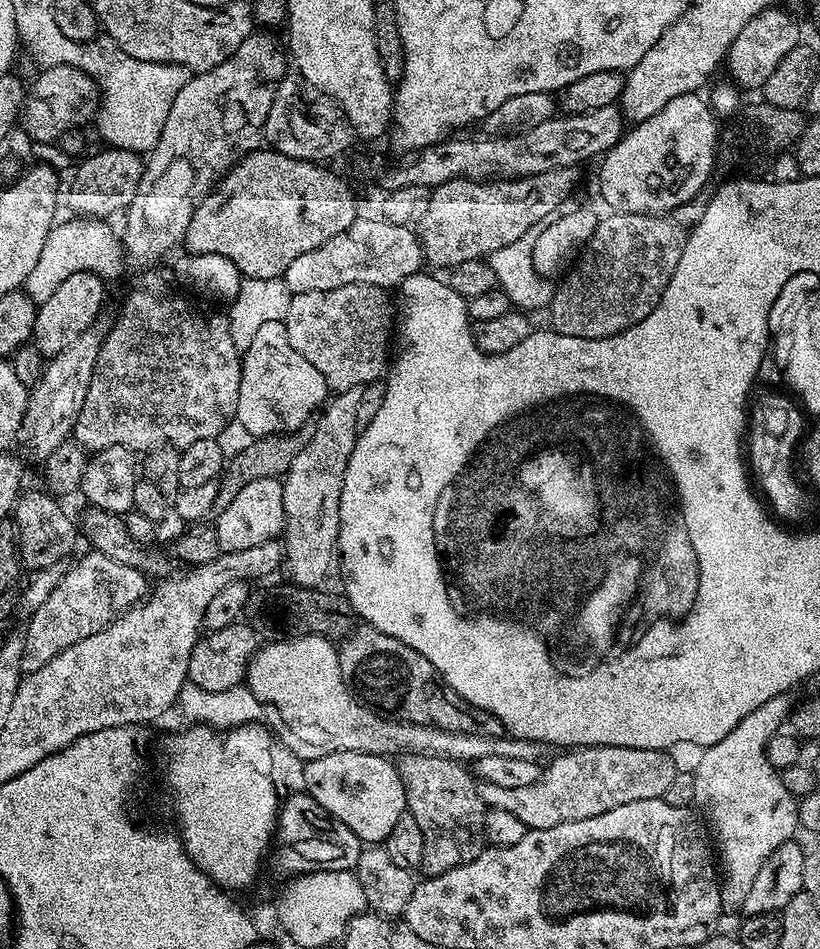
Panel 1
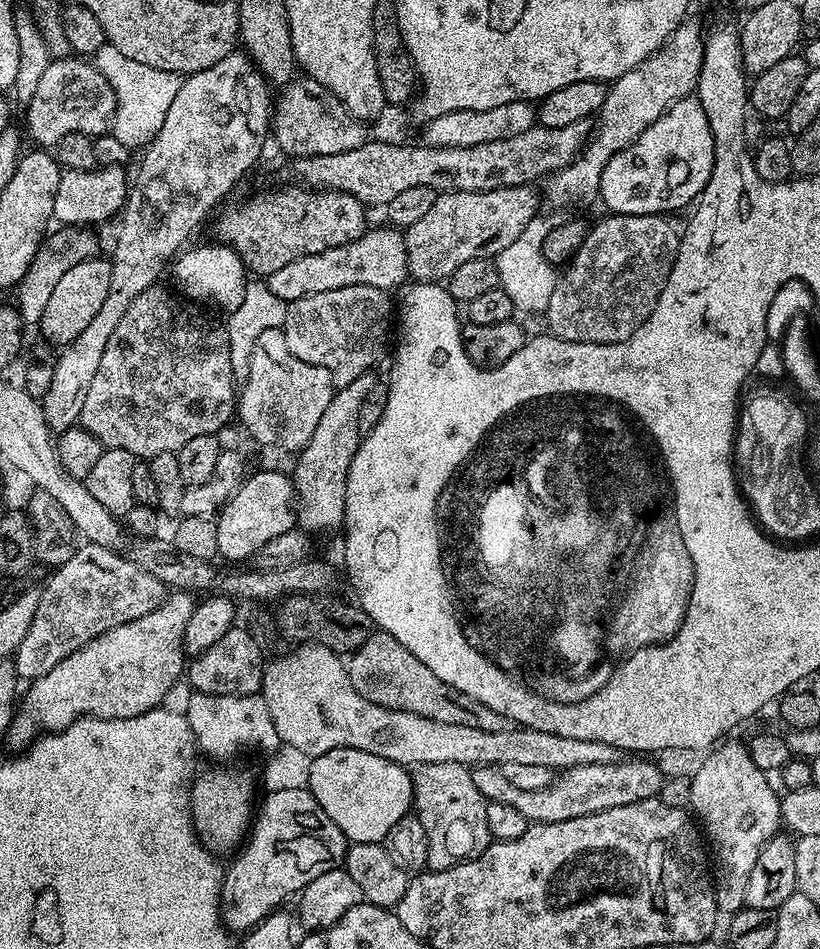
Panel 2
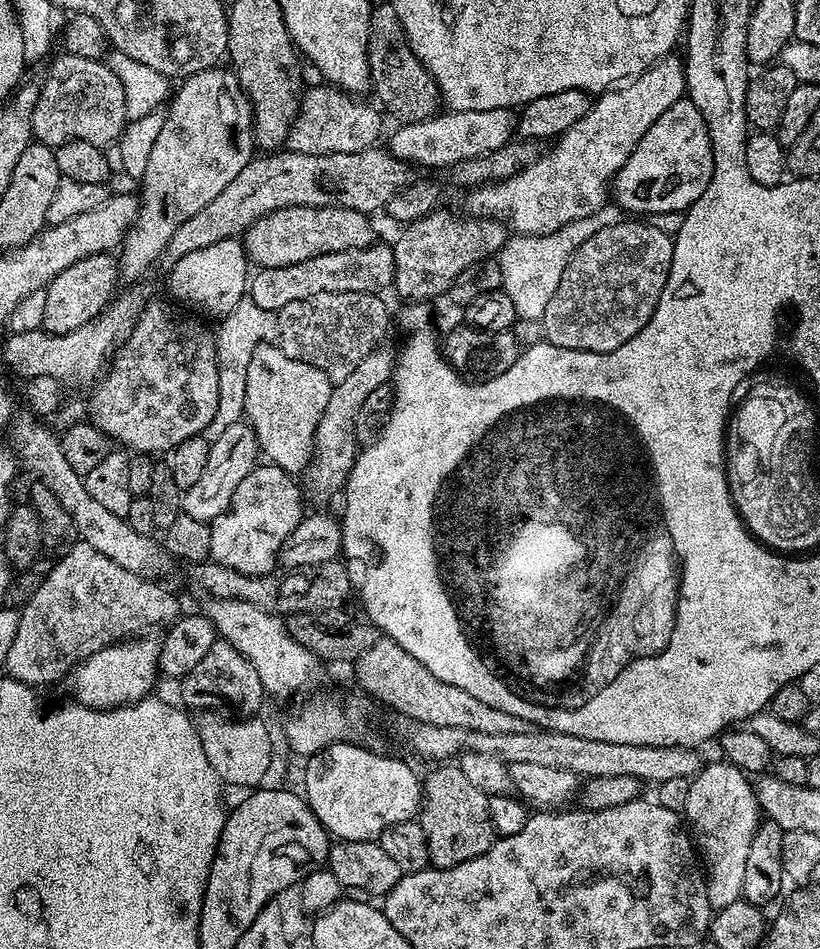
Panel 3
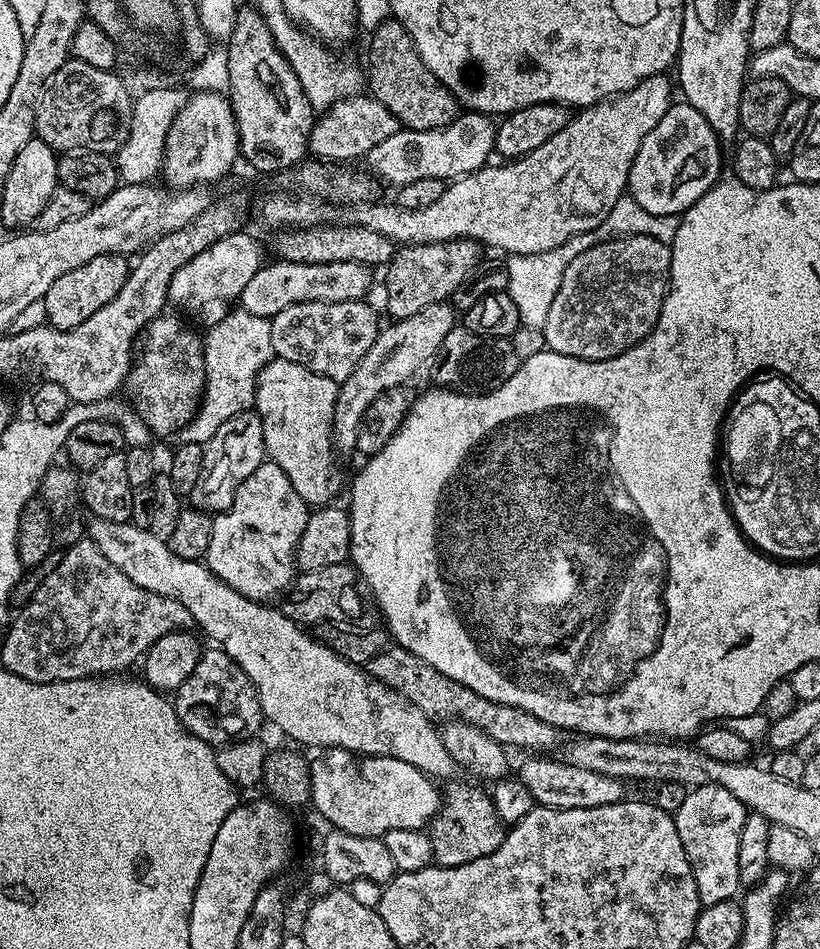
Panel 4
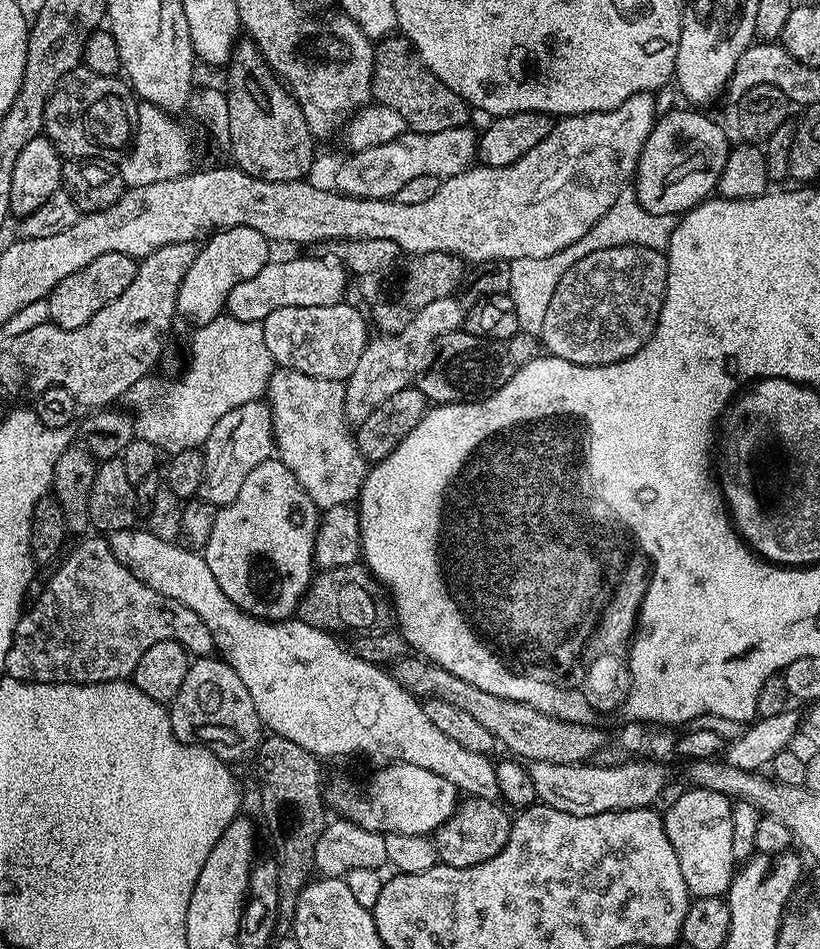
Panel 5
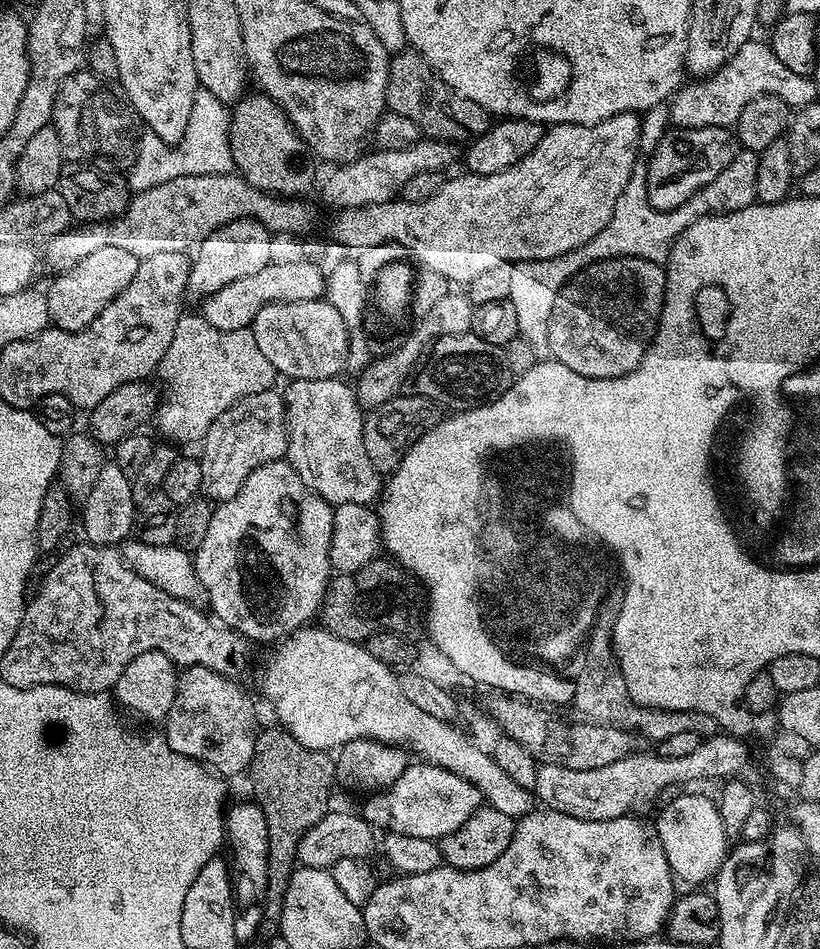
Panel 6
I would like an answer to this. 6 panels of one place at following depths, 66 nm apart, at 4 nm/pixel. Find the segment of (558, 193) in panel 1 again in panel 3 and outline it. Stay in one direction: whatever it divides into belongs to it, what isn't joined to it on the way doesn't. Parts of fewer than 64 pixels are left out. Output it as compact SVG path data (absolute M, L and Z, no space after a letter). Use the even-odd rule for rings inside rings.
M434 211L407 225L396 244L391 245L394 254L391 287L396 288L404 302L432 302L435 296L443 297L466 266L493 259L509 239L509 229L499 219L488 218L483 222L476 218L463 220L452 212L444 211Z

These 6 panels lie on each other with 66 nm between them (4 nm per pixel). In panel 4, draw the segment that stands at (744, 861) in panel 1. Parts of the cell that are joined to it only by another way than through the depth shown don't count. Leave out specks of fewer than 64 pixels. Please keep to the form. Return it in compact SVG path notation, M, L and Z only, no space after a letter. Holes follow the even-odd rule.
M707 784L691 789L686 802L682 802L682 810L675 812L678 838L682 838L688 860L692 864L701 905L726 902L737 895L736 891L741 891L738 854L742 828L749 814L743 802L721 784Z

